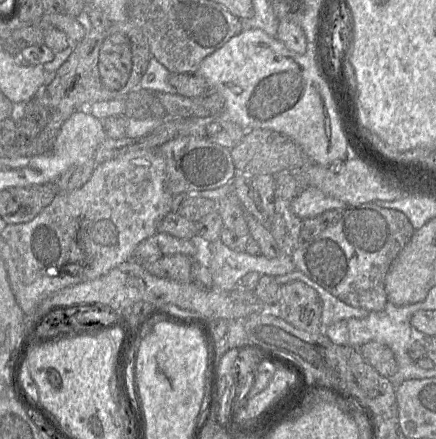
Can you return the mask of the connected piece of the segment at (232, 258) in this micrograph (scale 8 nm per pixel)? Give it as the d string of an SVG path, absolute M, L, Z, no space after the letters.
M219 239L210 244L209 269L215 288L231 291L238 287L242 277L249 272L276 277L296 270L291 255L281 254L269 259L264 255L252 256L246 252L236 252Z

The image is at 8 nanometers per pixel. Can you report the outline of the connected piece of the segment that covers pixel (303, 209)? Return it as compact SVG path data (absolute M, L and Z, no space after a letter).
M305 188L292 201L293 212L302 220L314 218L331 209L343 211L346 204L317 188Z

